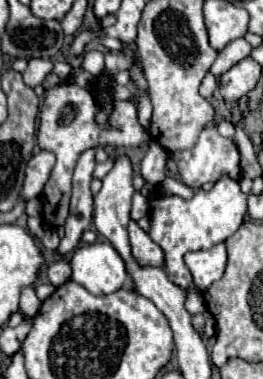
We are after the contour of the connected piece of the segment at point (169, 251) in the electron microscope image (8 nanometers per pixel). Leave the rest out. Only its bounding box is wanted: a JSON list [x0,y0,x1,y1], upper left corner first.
[149,177,247,289]

